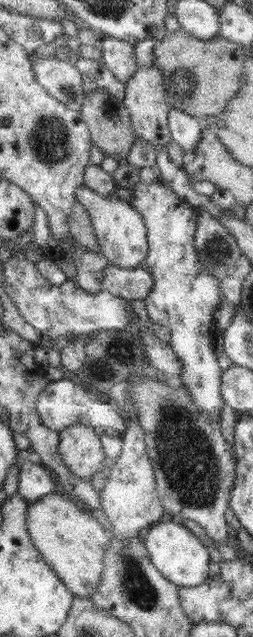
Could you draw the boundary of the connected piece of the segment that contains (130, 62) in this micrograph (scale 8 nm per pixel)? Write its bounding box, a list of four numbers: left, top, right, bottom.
[102,37,139,83]

